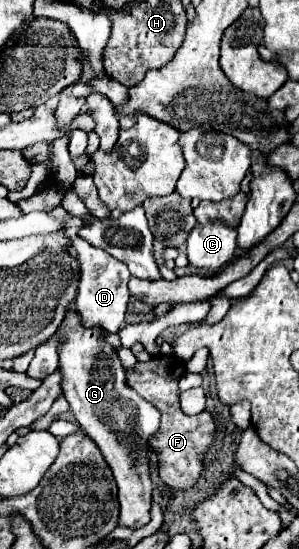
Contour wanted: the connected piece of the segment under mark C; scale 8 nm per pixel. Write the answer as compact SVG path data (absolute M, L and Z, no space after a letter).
M222 220L196 224L186 242L186 254L192 266L206 270L224 268L236 252L236 228Z

